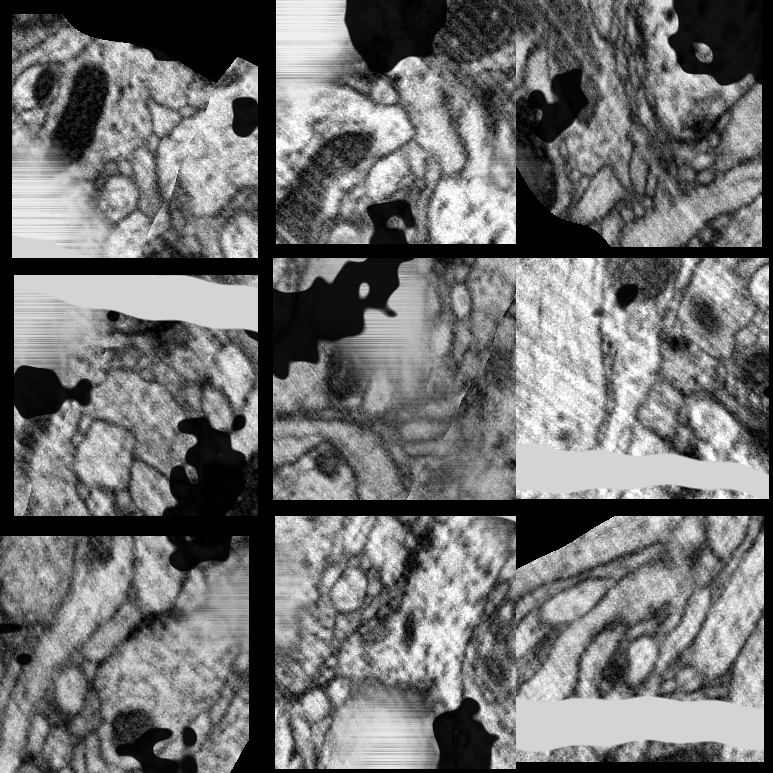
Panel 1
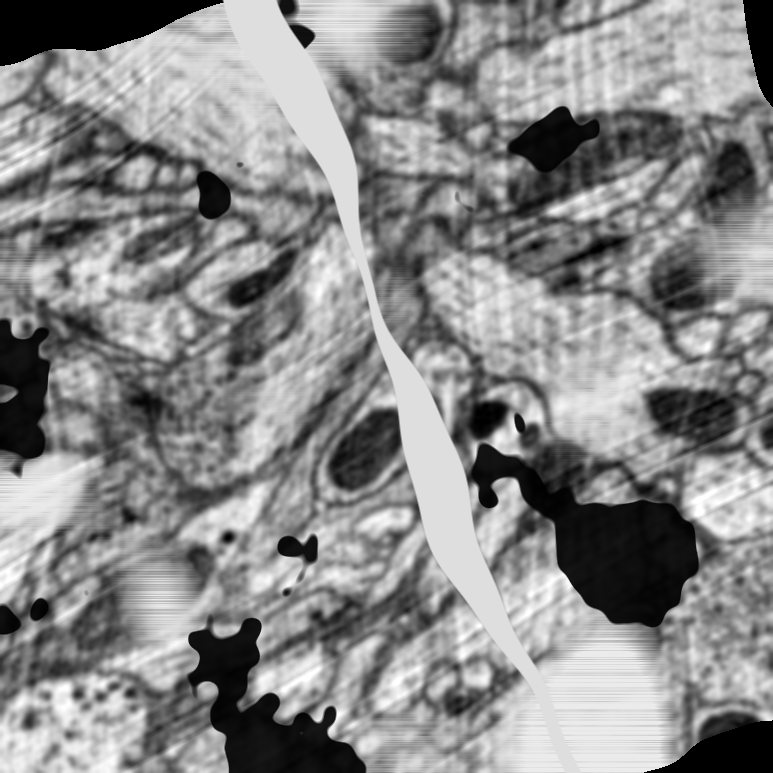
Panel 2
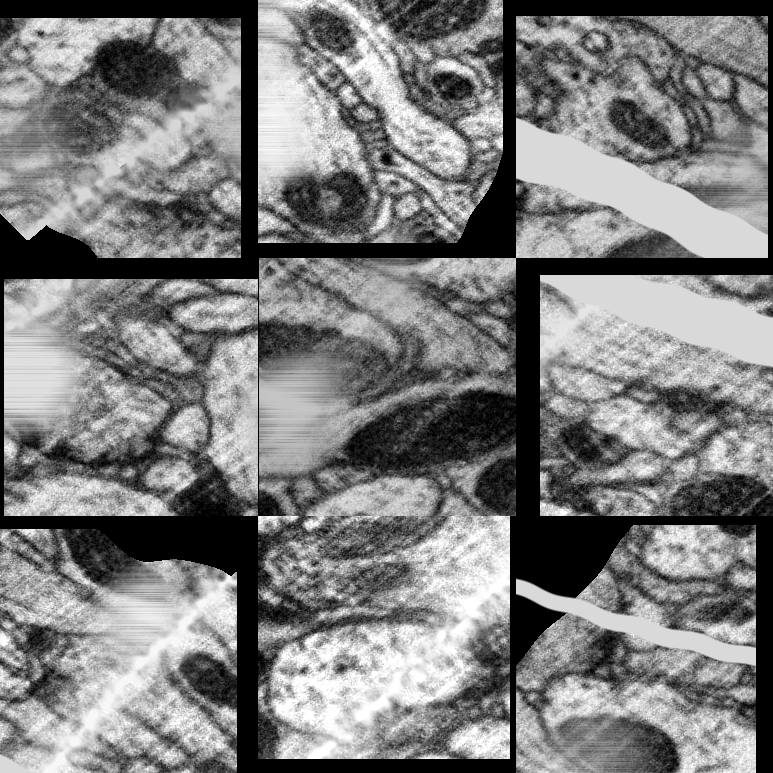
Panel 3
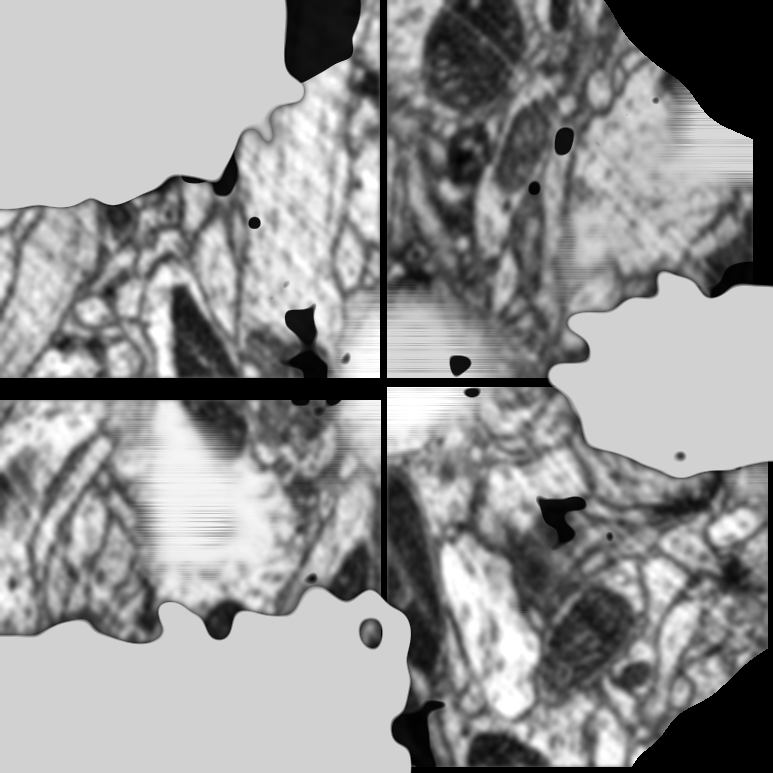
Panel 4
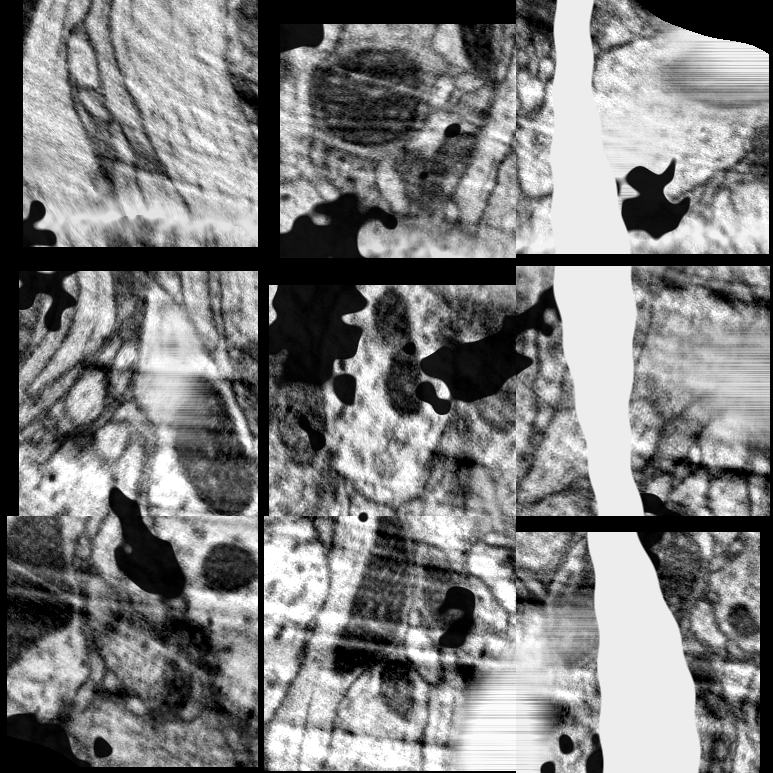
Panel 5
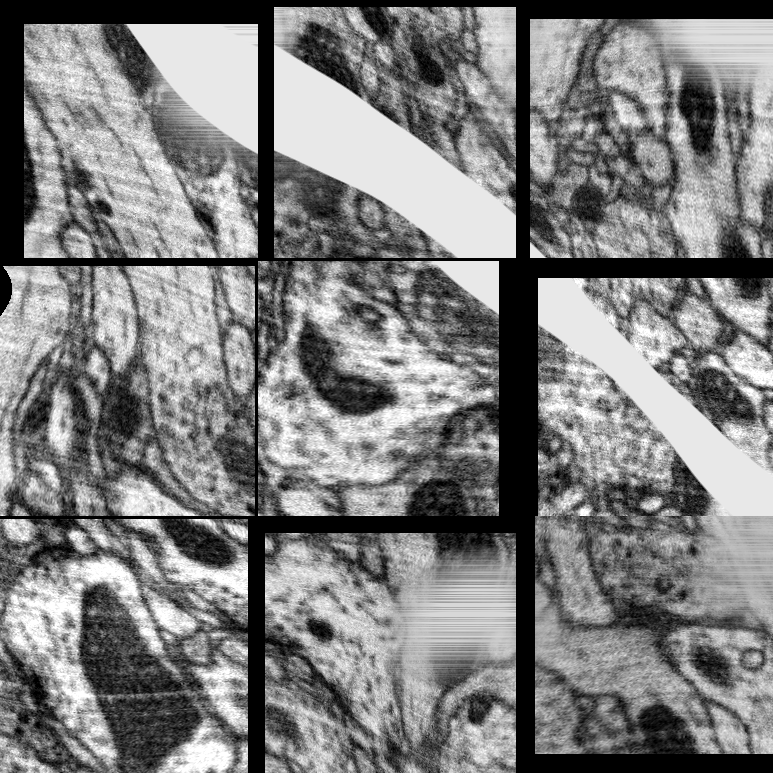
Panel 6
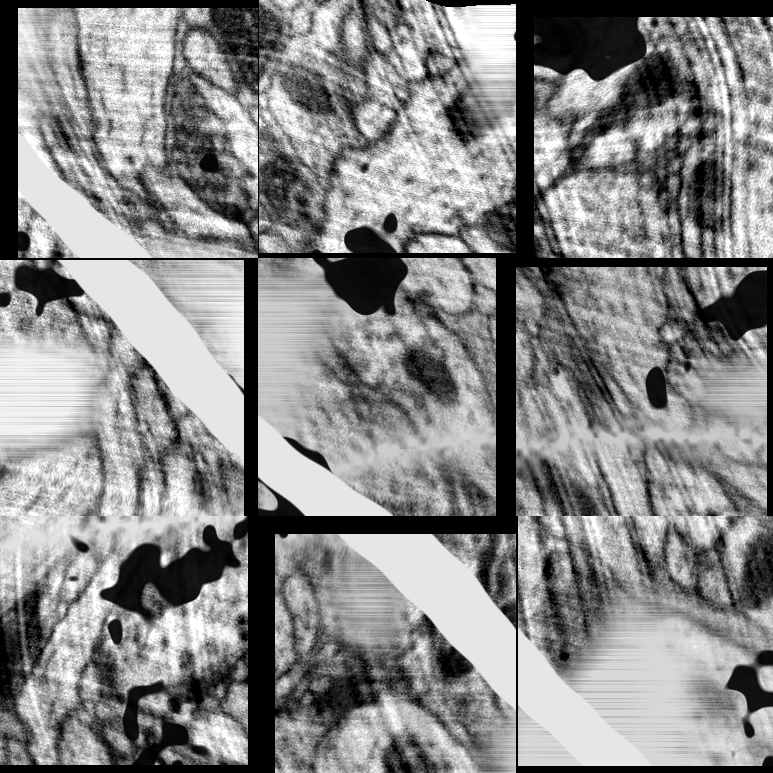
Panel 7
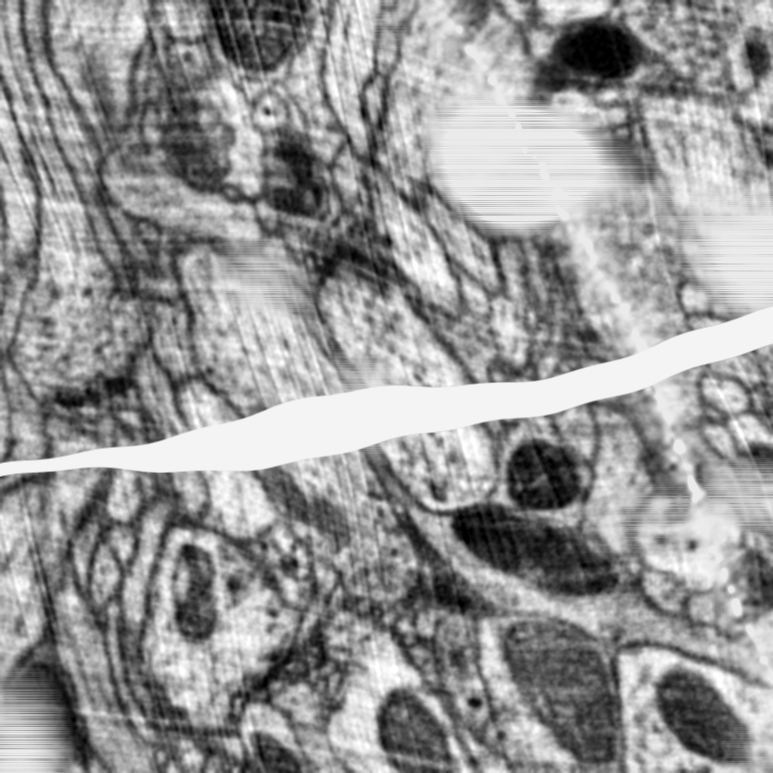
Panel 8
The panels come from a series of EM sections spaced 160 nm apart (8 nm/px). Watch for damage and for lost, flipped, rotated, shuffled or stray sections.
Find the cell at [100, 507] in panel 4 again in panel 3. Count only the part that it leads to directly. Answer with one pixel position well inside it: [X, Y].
[732, 619]

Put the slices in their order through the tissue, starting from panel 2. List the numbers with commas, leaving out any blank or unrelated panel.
2, 7, 8, 3, 4, 5, 6, 1

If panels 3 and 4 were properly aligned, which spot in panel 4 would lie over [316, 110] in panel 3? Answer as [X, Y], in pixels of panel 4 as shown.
[602, 141]

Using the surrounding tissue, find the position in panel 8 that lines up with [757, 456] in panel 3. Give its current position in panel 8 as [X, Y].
[189, 59]

